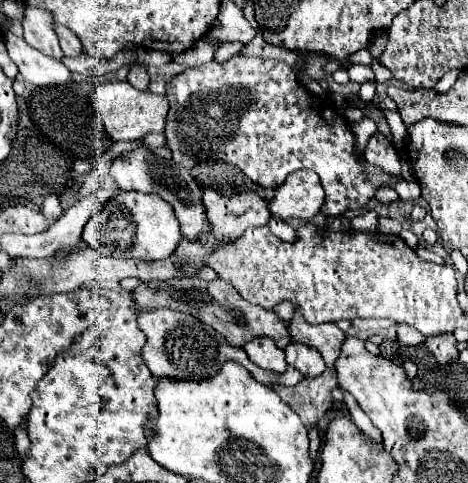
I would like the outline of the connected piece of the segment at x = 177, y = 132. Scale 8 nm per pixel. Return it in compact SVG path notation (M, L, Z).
M234 55L224 63L210 61L198 67L188 67L184 73L166 83L166 97L170 101L170 113L166 117L164 133L168 145L176 145L176 163L186 169L200 161L226 161L242 169L242 173L254 183L266 189L278 189L290 173L310 167L320 175L326 191L326 203L322 209L324 215L342 215L348 209L364 207L380 185L394 187L402 201L414 201L420 197L420 185L416 181L396 181L382 169L376 169L366 161L360 163L354 153L354 137L346 119L342 119L336 109L328 105L328 101L310 95L286 63Z

